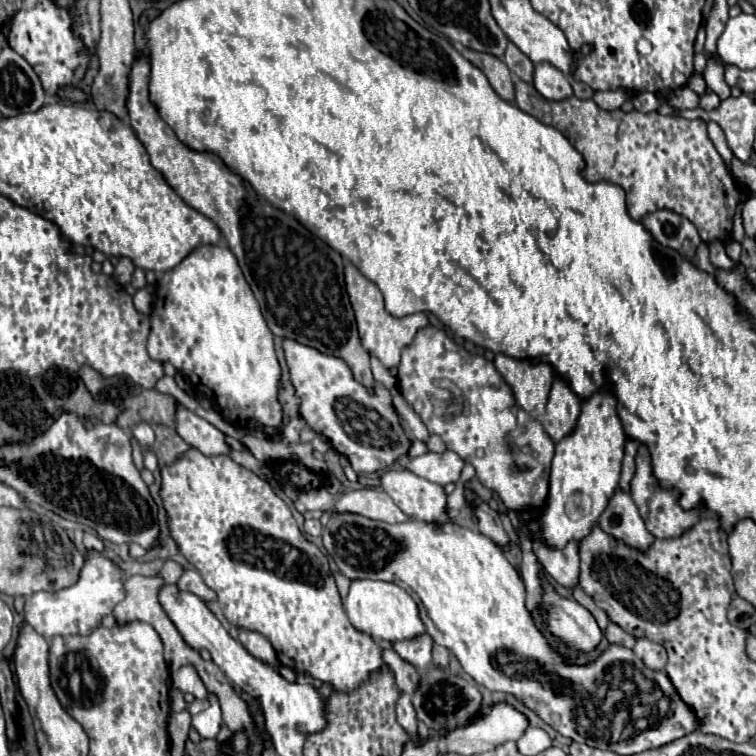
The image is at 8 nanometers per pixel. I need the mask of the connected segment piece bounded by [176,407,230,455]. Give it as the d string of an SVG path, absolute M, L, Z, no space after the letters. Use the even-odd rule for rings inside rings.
M178 407L176 411L176 431L188 445L200 449L204 455L228 455L230 451L224 433L186 407Z

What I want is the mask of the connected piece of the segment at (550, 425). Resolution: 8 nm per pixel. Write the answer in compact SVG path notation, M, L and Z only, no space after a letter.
M556 377L548 395L546 411L540 417L546 433L554 441L560 441L572 431L580 415L580 403L580 397L570 389L570 385L562 377Z

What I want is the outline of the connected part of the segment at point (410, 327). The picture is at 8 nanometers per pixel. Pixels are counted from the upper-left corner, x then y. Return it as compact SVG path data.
M346 261L344 281L346 281L346 291L348 291L348 297L350 297L354 315L356 315L362 347L368 349L368 351L372 351L386 367L398 367L398 363L400 363L400 351L408 343L412 343L412 339L414 339L414 335L416 335L416 331L420 327L428 325L426 313L420 311L420 313L412 313L412 315L406 315L406 317L392 317L384 309L384 301L382 301L382 295L380 295L378 287L372 281L364 279L364 275L360 275L360 271L350 261Z

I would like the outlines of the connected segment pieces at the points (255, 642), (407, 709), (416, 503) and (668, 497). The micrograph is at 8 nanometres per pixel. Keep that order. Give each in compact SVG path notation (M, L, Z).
M240 631L240 643L244 645L244 649L254 655L256 659L268 663L268 665L278 665L278 657L276 657L276 651L272 649L272 645L268 643L268 639L264 639L260 633L254 633L254 631Z
M400 695L398 705L396 705L396 715L398 715L398 723L406 729L406 733L416 735L418 719L416 719L416 711L414 711L414 705L408 695Z
M388 469L380 477L384 493L388 493L394 503L418 521L446 523L446 493L440 485L420 479L408 469Z
M646 445L638 447L636 453L636 473L630 481L630 495L646 523L646 529L656 537L656 539L670 539L670 537L680 537L684 531L688 531L690 527L694 527L700 519L700 515L704 513L704 507L696 507L696 509L682 509L678 505L678 489L666 489L658 483L658 479L652 473L652 459L650 459L650 451Z

